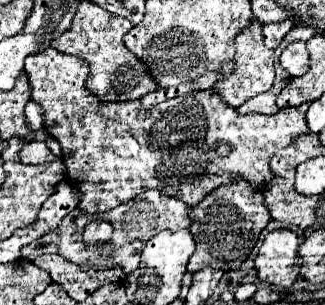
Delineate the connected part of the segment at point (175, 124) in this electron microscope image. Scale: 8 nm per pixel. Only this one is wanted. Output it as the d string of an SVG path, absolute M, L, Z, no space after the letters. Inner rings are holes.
M51 47L43 53L29 55L25 59L25 71L29 73L29 81L33 87L31 99L43 109L43 123L47 133L63 147L63 163L67 167L65 181L69 181L81 193L79 209L83 209L87 215L105 213L121 203L135 199L141 191L147 189L159 189L165 195L181 199L189 207L201 203L201 199L219 185L227 185L237 179L245 179L257 189L263 189L273 179L273 173L269 169L271 157L289 143L293 143L297 135L309 131L305 121L305 113L309 107L307 103L281 109L277 115L239 115L233 107L225 105L213 89L163 101L159 105L153 105L149 111L145 111L139 101L101 103L85 89L89 65L79 57L57 53ZM221 139L229 141L231 145L231 153L227 157L219 157L215 151L217 141Z

